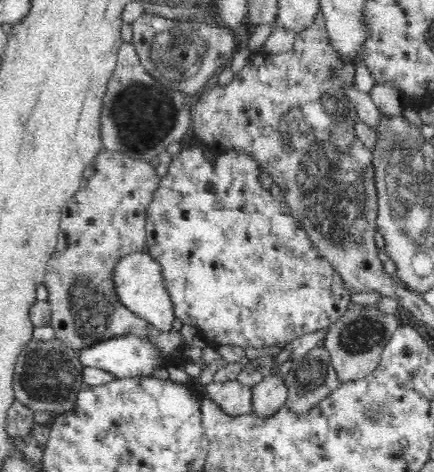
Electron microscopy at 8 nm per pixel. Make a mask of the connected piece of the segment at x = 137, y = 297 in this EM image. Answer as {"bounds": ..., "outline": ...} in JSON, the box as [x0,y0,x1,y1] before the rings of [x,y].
{"bounds":[111,252,175,333],"outline":[[[133,252],[120,257],[111,270],[111,278],[118,304],[162,333],[173,331],[175,313],[161,281],[160,266],[149,257],[149,253]]]}

